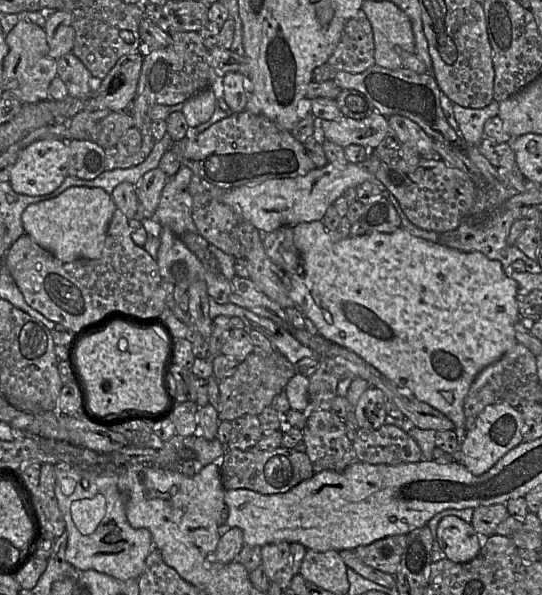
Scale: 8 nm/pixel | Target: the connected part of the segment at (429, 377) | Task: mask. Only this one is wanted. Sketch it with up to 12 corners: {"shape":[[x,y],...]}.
{"shape":[[292,226],[322,337],[445,414],[516,342],[500,262]]}

